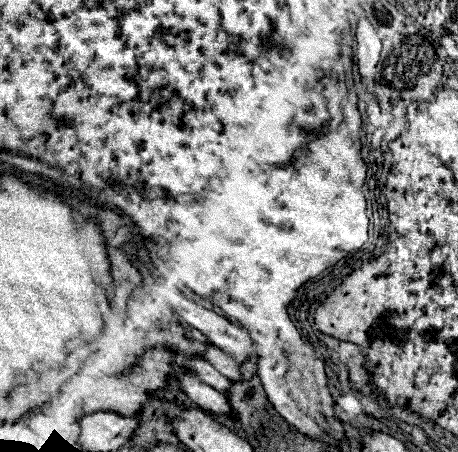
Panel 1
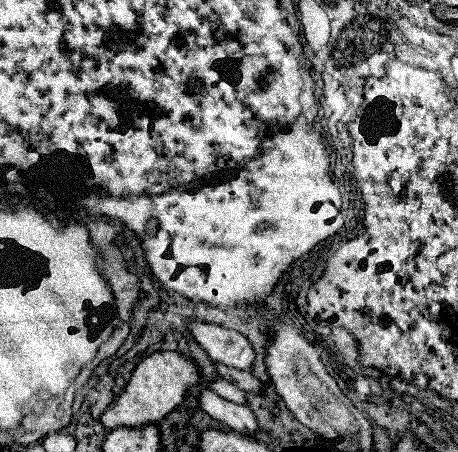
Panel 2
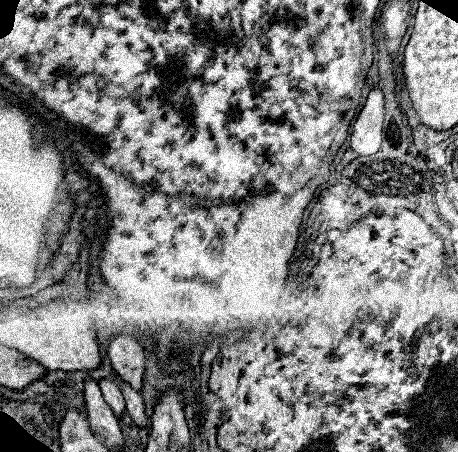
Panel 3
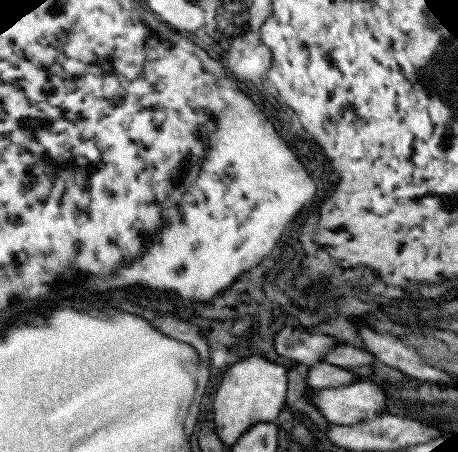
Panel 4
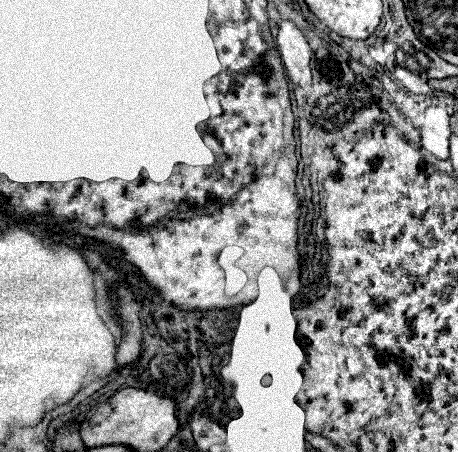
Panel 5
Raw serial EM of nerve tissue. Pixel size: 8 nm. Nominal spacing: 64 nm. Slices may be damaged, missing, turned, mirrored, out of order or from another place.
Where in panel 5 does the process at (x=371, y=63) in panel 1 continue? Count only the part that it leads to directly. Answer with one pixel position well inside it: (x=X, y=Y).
(x=295, y=51)

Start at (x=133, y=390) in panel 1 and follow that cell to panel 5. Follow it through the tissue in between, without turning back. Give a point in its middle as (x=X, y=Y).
(x=139, y=419)

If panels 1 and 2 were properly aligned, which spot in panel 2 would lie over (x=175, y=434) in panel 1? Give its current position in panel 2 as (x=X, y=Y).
(x=187, y=445)

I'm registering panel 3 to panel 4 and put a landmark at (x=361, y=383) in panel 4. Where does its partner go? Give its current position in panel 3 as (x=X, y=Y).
(x=125, y=440)

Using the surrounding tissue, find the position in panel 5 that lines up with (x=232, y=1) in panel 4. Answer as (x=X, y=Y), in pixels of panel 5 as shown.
(x=342, y=99)

